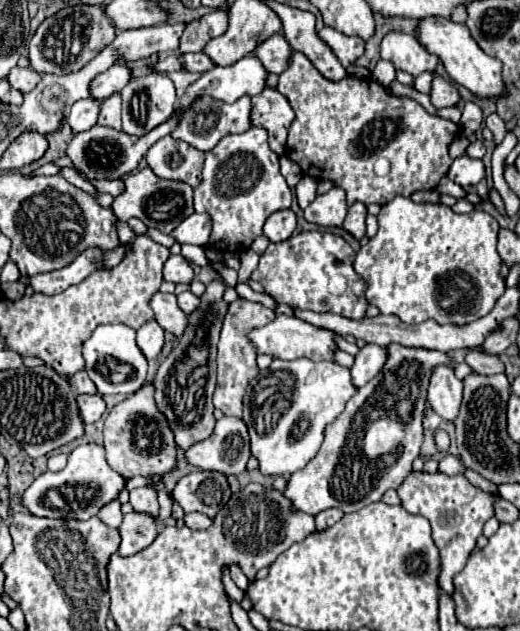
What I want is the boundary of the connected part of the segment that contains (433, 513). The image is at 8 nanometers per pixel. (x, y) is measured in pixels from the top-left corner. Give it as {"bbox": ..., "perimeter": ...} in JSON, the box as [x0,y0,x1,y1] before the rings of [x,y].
{"bbox":[397,471,495,595],"perimeter":[[[411,471],[403,483],[397,487],[401,497],[401,505],[415,515],[425,517],[431,523],[433,541],[439,549],[441,567],[439,567],[439,585],[451,595],[453,593],[453,575],[463,569],[467,557],[475,549],[475,541],[483,531],[487,519],[495,515],[495,501],[493,493],[485,493],[483,489],[471,485],[461,473],[459,475],[445,475],[441,471],[427,473],[427,471]]]}

